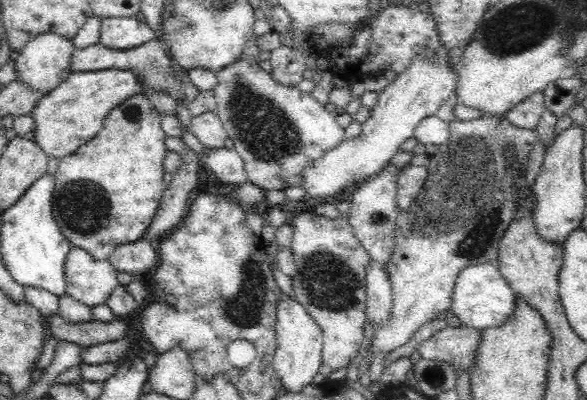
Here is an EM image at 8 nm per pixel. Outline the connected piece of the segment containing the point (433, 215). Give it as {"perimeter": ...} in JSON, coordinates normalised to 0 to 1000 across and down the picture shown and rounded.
{"perimeter":[[[845,288],[792,303],[777,298],[763,313],[765,345],[748,363],[741,385],[733,390],[722,463],[712,480],[707,505],[695,518],[695,528],[681,530],[673,575],[668,578],[666,638],[656,660],[668,718],[670,765],[663,795],[642,815],[634,855],[627,860],[622,845],[618,865],[601,890],[600,905],[567,928],[557,950],[588,950],[595,913],[601,913],[610,928],[618,918],[629,918],[632,910],[625,908],[629,883],[635,883],[637,895],[647,893],[651,903],[654,890],[693,860],[719,813],[744,795],[750,783],[767,775],[777,695],[789,668],[826,655],[848,665],[850,600],[857,595],[857,580],[864,575],[872,535],[879,525],[872,475],[884,463],[894,463],[893,450],[881,445],[881,455],[876,455],[876,445],[865,435],[859,365],[867,358],[874,363],[877,403],[893,428],[901,385],[917,350],[917,330],[913,323],[884,320],[860,290]]]}

